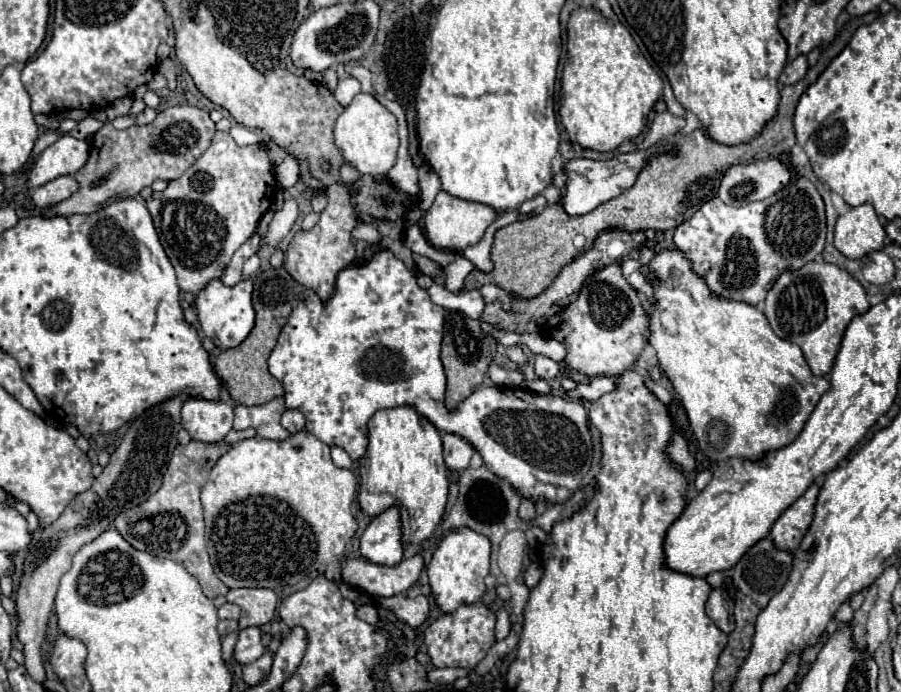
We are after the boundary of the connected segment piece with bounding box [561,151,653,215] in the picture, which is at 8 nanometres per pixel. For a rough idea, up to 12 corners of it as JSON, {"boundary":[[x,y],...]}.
{"boundary":[[651,151],[573,159],[563,207],[585,215],[627,191]]}

